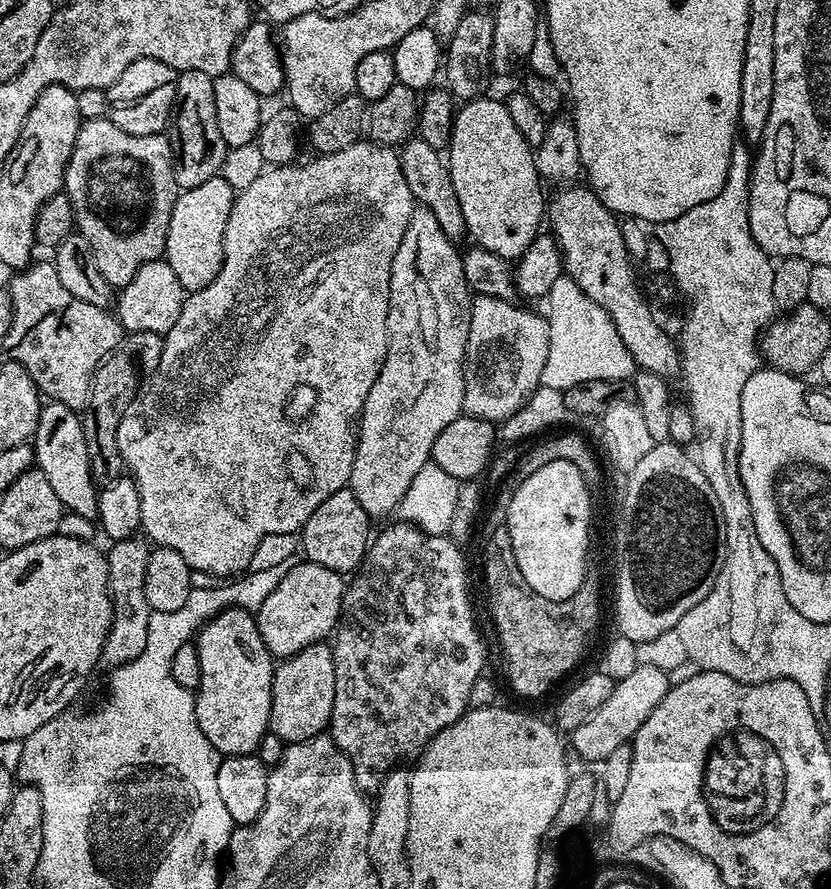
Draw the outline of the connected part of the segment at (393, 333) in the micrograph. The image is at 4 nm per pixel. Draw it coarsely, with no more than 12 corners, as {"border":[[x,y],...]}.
{"border":[[428,208],[390,266],[348,479],[376,518],[463,413],[472,289]]}

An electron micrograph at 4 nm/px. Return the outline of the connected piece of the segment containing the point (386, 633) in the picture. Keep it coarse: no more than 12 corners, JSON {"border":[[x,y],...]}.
{"border":[[382,529],[347,581],[333,742],[375,793],[485,671],[447,535]]}

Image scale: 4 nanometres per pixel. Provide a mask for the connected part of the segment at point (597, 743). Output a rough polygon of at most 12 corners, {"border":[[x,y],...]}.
{"border":[[637,664],[570,733],[584,760],[629,743],[666,698],[669,673]]}

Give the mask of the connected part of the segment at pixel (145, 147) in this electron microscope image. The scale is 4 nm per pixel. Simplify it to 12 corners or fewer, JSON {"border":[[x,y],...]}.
{"border":[[84,120],[75,231],[124,288],[163,257],[174,144]]}

